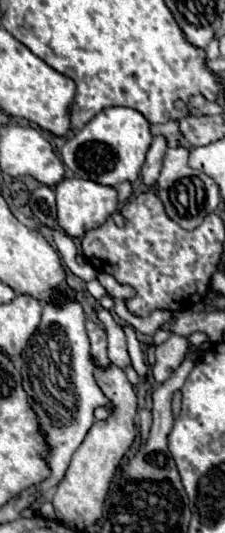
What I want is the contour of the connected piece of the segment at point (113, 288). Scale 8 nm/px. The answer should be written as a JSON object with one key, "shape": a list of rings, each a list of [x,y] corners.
{"shape":[[[98,272],[98,280],[100,280],[102,286],[108,290],[110,296],[114,296],[114,298],[124,298],[124,300],[134,298],[134,288],[128,286],[128,284],[118,282],[114,276],[110,276],[110,274],[106,274],[106,272]]]}

